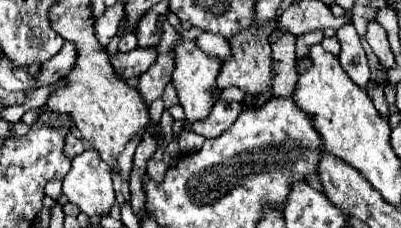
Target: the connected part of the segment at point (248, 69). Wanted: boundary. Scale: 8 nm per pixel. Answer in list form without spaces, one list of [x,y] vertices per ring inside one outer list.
[[[269,21],[265,33],[257,33],[255,31],[255,23],[253,23],[251,31],[239,33],[239,37],[233,37],[229,41],[231,49],[233,49],[233,57],[227,63],[223,63],[221,73],[217,77],[217,85],[221,89],[235,85],[241,91],[245,91],[247,97],[257,97],[261,93],[269,93],[271,91],[271,83],[273,83],[273,55],[271,55],[271,45],[267,41],[267,35],[271,33],[273,25],[275,25],[275,21]]]

